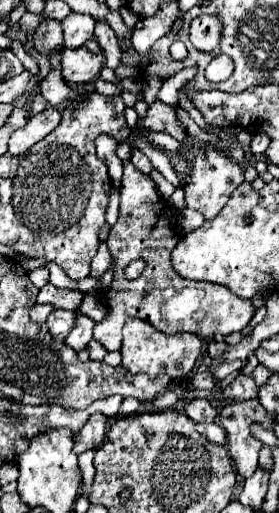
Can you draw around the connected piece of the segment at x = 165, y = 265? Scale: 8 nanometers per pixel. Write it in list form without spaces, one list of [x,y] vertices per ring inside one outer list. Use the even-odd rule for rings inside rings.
[[[131,160],[123,162],[125,172],[121,180],[121,206],[119,220],[111,228],[107,246],[115,256],[115,276],[111,286],[99,290],[99,298],[107,306],[105,320],[95,324],[93,338],[101,342],[107,350],[119,350],[122,345],[122,328],[127,318],[137,316],[147,320],[157,330],[165,334],[181,334],[191,332],[201,338],[211,338],[215,334],[231,334],[247,328],[255,310],[251,300],[243,300],[235,296],[229,288],[211,282],[195,282],[181,278],[171,266],[171,252],[179,238],[183,238],[183,230],[177,224],[177,212],[169,206],[165,198],[155,188],[155,182],[149,180],[147,174],[141,174]],[[143,258],[147,262],[145,272],[137,280],[127,280],[123,276],[123,268],[129,260]]]

